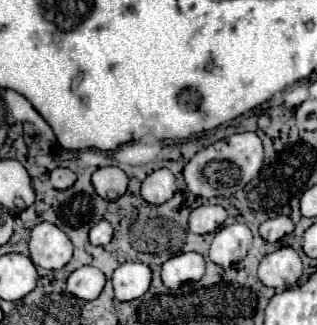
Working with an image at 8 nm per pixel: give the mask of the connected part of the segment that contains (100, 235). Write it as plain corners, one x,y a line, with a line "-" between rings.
107,220
97,222
89,232
89,240
95,246
107,246
111,242
111,238
113,238
113,226

